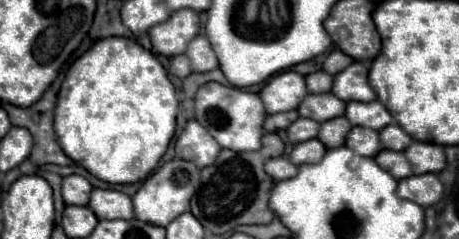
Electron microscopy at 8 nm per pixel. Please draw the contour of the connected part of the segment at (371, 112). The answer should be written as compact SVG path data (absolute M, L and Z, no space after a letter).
M351 101L351 103L347 103L345 117L351 119L353 125L369 127L369 129L375 129L375 131L381 131L383 127L393 123L391 113L379 101L371 101L371 103Z

